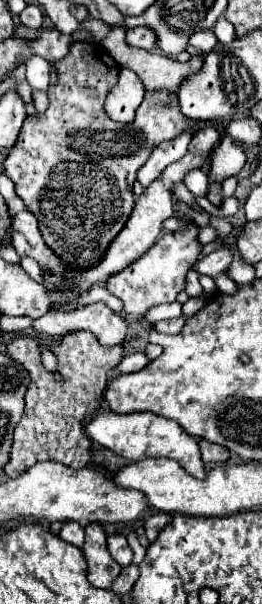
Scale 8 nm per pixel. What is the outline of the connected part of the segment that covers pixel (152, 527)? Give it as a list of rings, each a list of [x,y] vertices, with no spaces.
[[[155,513],[155,515],[151,515],[151,517],[147,519],[147,523],[145,523],[145,535],[147,535],[149,543],[155,543],[157,535],[161,533],[161,529],[163,529],[165,525],[171,523],[171,519],[173,519],[173,515],[165,515],[165,513]]]

